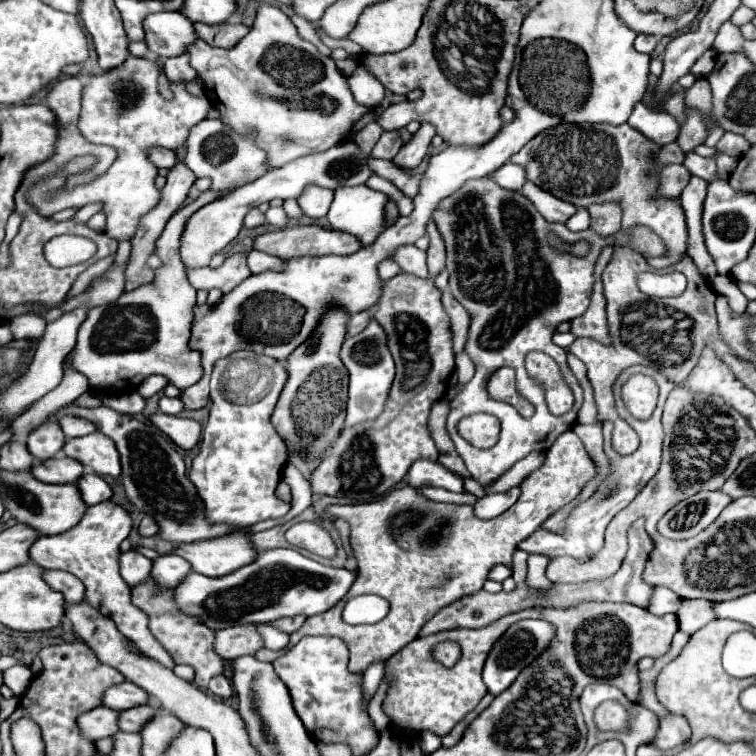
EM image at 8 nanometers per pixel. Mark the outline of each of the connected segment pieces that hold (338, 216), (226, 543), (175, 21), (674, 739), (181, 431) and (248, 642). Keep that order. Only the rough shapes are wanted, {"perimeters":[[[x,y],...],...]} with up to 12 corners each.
{"perimeters":[[[368,186],[334,192],[326,214],[369,246],[385,230],[388,196]],[[248,534],[182,544],[170,554],[204,576],[226,576],[258,554]],[[180,12],[144,20],[148,50],[162,58],[186,52],[196,40]],[[672,712],[658,716],[654,744],[674,748],[690,738],[684,716]],[[150,414],[160,428],[182,450],[200,442],[202,428],[194,420]],[[252,624],[224,628],[214,650],[224,660],[256,654],[262,638]]]}

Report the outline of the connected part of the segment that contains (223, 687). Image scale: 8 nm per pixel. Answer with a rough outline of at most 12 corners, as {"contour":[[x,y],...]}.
{"contour":[[226,676],[210,680],[208,690],[214,696],[230,698],[232,684]]}

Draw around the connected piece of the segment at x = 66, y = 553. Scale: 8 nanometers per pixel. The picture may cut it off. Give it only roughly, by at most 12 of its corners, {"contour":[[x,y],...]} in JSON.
{"contour":[[88,506],[64,534],[36,538],[28,556],[66,570],[86,600],[140,650],[172,668],[118,570],[128,512]]}

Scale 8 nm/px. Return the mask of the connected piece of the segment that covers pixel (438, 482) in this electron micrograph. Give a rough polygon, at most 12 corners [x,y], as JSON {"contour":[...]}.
{"contour":[[414,462],[406,480],[414,488],[464,492],[464,482],[440,462]]}

